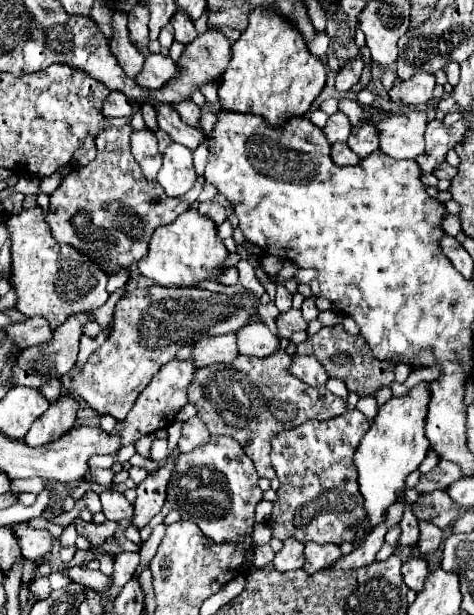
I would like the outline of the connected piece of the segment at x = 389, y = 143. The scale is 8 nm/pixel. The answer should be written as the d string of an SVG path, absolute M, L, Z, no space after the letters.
M409 111L407 115L393 115L373 121L379 133L379 151L393 159L417 159L425 153L425 111Z

